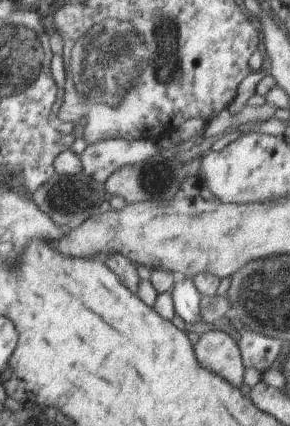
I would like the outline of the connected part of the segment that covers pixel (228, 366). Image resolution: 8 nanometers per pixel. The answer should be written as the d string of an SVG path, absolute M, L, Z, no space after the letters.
M211 330L197 337L199 347L195 347L195 355L199 355L199 363L215 375L223 375L229 383L241 381L241 349L237 349L231 337L223 331Z

